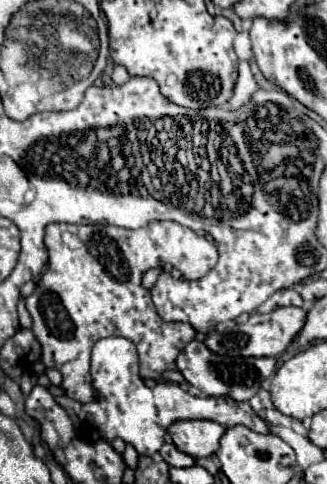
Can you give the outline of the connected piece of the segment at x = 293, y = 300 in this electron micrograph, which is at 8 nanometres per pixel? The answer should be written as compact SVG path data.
M283 289L281 293L279 293L279 301L277 301L277 305L279 307L303 307L303 299L301 299L301 295L297 293L297 291L293 291L293 289Z

